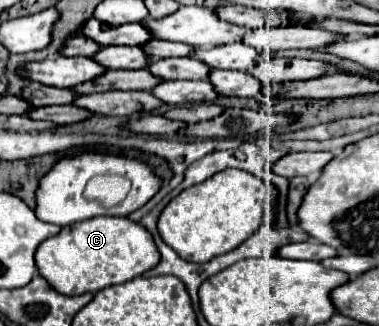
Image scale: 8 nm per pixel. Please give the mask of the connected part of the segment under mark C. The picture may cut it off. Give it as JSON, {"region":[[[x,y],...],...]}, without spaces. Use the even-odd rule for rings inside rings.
{"region":[[[95,216],[65,226],[57,236],[47,238],[37,248],[37,270],[65,296],[99,292],[101,288],[123,284],[155,268],[159,262],[161,254],[151,232],[143,224],[121,216]]]}

